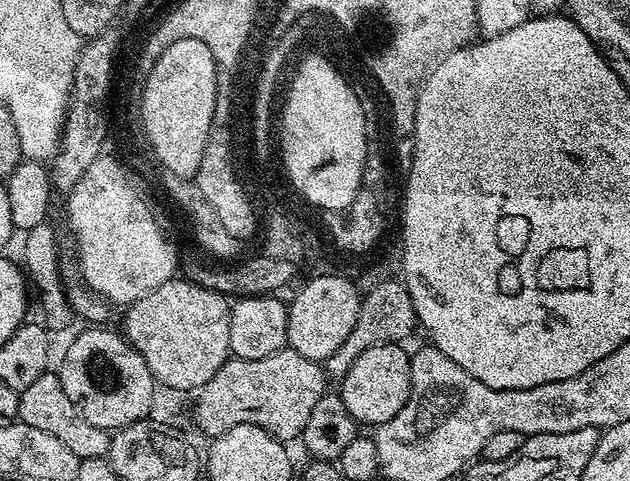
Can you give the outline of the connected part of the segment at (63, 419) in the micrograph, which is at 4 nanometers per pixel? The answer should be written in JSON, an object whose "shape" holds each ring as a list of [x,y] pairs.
{"shape":[[[45,373],[29,385],[29,389],[19,392],[18,422],[33,425],[33,429],[41,429],[41,433],[49,433],[80,459],[101,459],[111,447],[112,432],[106,427],[93,425],[69,401],[69,393],[61,385],[58,374]]]}

